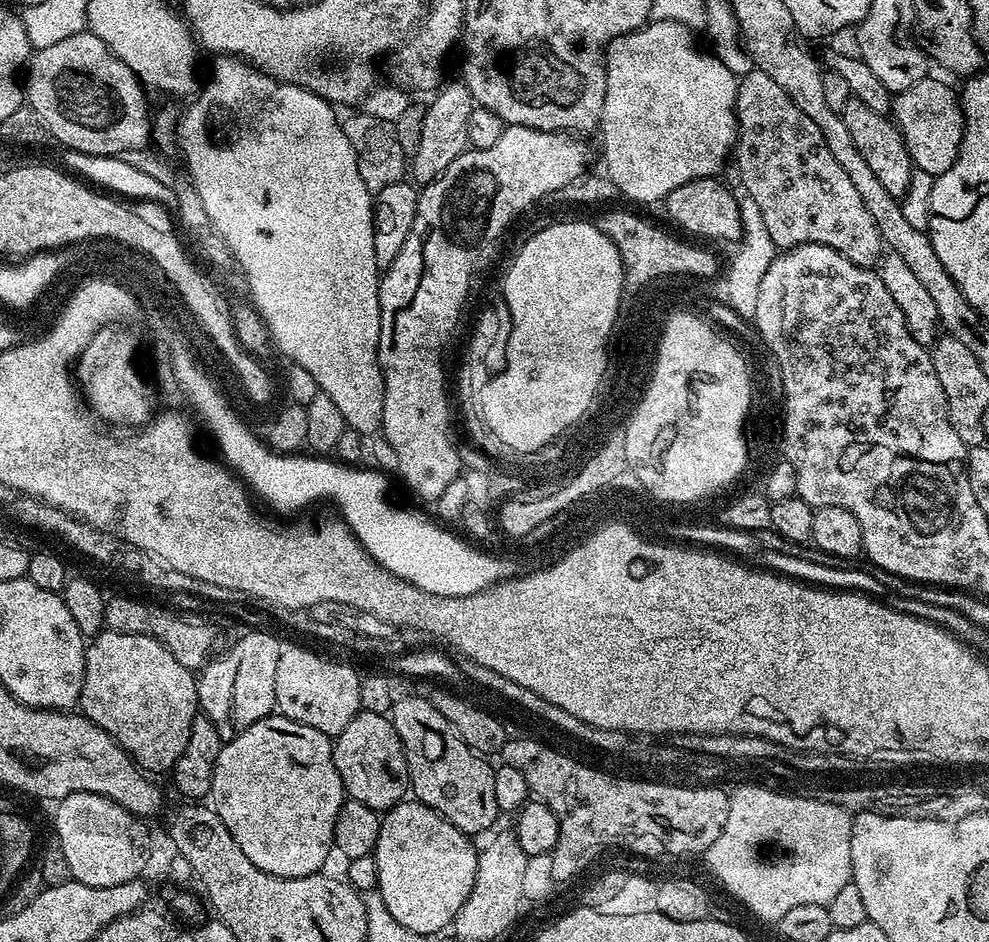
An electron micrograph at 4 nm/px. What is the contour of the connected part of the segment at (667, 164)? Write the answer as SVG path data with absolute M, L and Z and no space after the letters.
M652 20L636 32L628 32L611 41L605 49L605 72L607 74L606 97L603 98L602 114L598 125L599 135L602 134L602 158L605 162L604 174L609 178L625 198L636 202L650 204L663 201L667 195L694 181L694 179L715 177L723 166L726 156L731 155L736 143L736 94L738 78L723 66L720 59L711 53L699 52L694 48L693 31L676 20Z

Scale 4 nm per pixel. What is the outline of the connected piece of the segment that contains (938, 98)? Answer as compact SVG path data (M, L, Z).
M924 76L914 86L895 93L890 100L890 116L904 139L913 165L937 177L946 174L958 158L964 137L964 112L960 109L957 89L944 80L935 80L934 76Z

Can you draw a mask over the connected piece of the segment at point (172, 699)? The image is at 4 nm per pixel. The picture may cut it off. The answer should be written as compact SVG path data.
M105 630L91 637L84 654L84 681L80 691L79 711L94 722L136 761L145 773L167 773L176 765L186 741L190 739L190 722L198 714L197 677L193 669L182 666L162 642L146 634L126 634Z

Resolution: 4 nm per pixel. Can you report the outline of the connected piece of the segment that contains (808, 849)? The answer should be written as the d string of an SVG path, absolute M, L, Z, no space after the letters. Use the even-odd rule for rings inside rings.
M744 784L731 789L728 797L730 814L726 814L726 826L712 846L712 867L724 877L724 883L748 901L762 916L783 916L794 906L811 904L827 905L842 886L852 879L850 862L850 834L852 816L846 809L826 802L800 797L787 791L775 792L772 788L759 788L756 784Z

